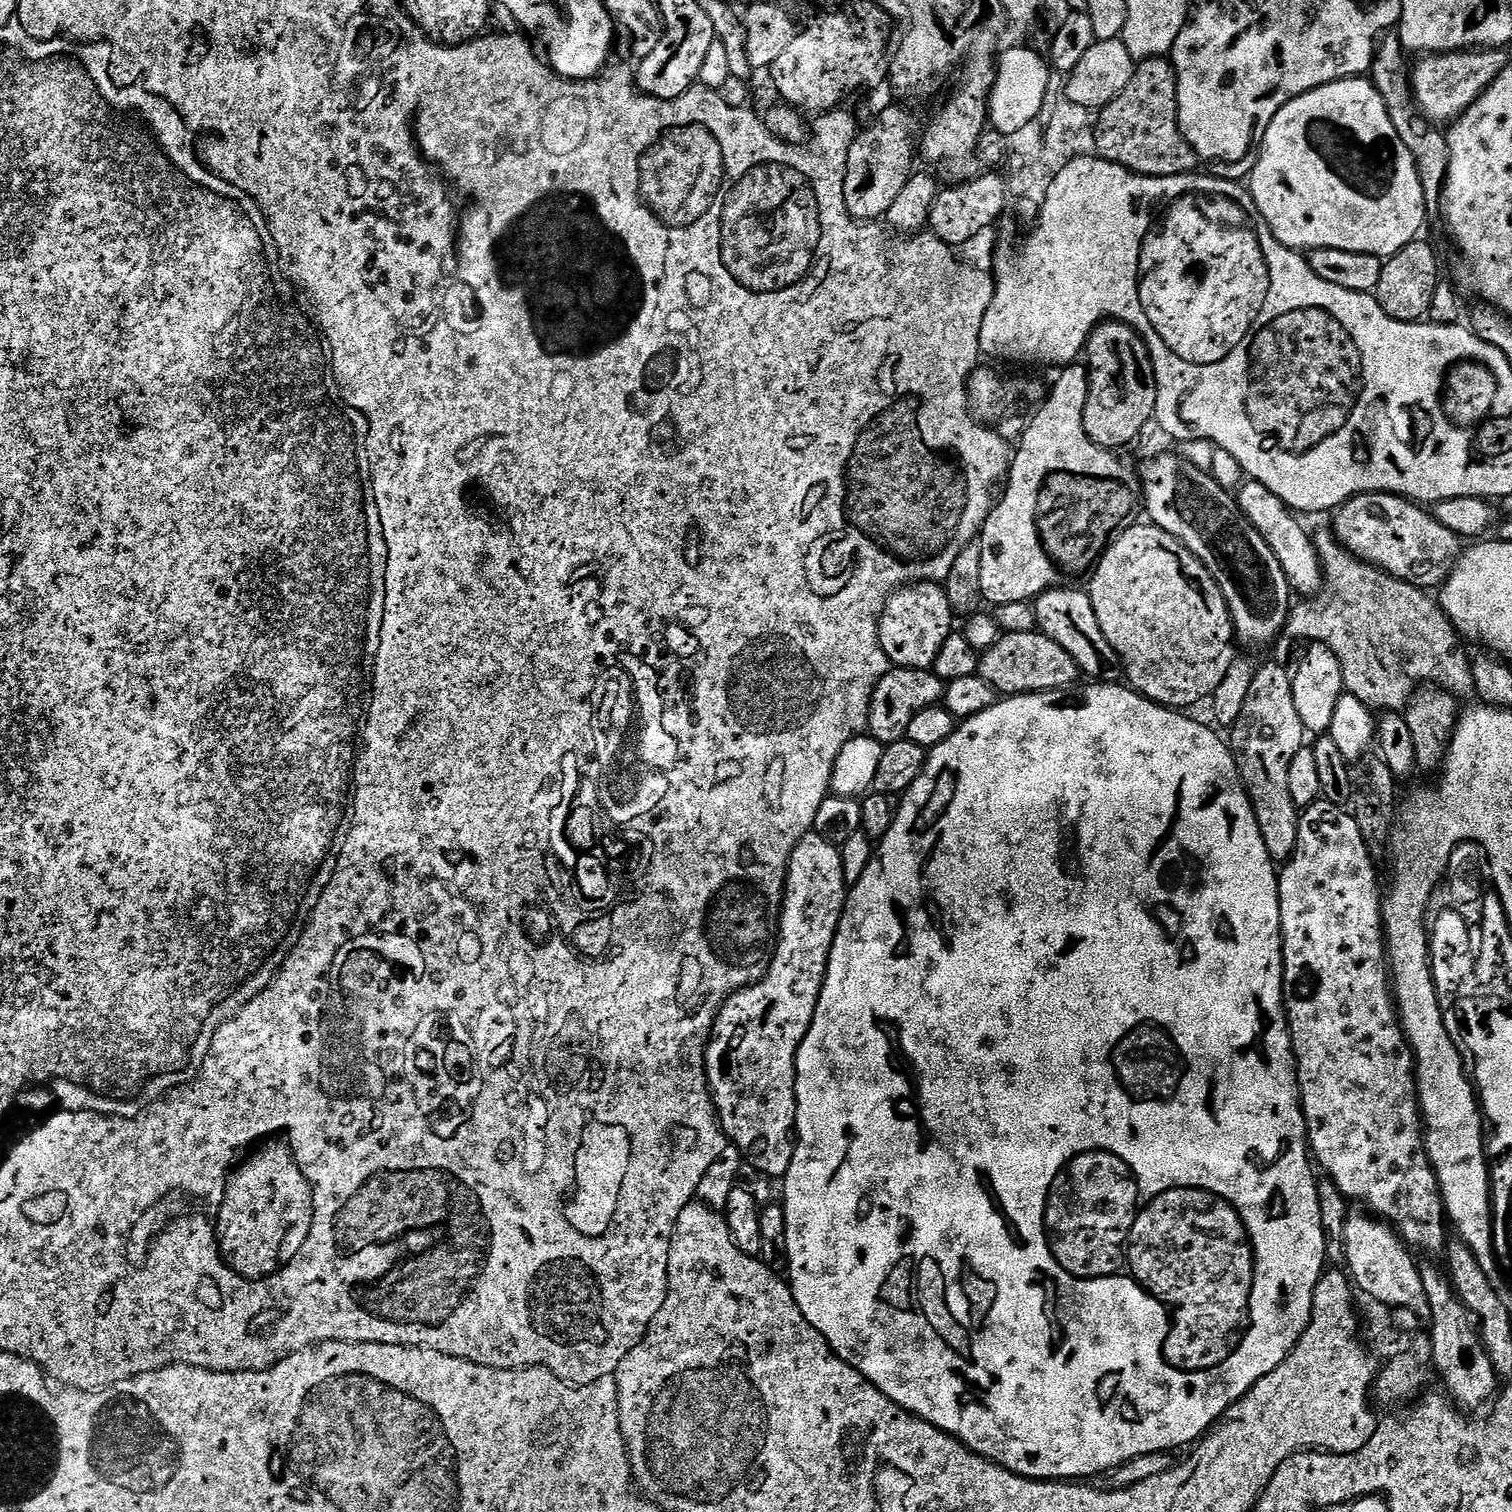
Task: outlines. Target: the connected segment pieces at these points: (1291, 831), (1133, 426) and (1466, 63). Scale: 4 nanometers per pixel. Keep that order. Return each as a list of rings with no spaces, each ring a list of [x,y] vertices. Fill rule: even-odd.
[[[1260,664],[1255,669],[1241,716],[1230,728],[1230,747],[1236,769],[1252,803],[1266,850],[1276,862],[1287,861],[1296,849],[1298,838],[1298,809],[1294,798],[1290,798],[1290,762],[1298,750],[1305,747],[1306,733],[1294,706],[1292,678],[1293,673],[1280,664]]]
[[[1109,320],[1103,324],[1098,325],[1092,336],[1088,339],[1086,345],[1086,359],[1087,367],[1090,369],[1090,375],[1088,378],[1088,401],[1086,402],[1086,410],[1084,411],[1084,425],[1086,426],[1086,434],[1092,439],[1098,446],[1103,448],[1110,448],[1113,450],[1121,450],[1127,444],[1132,444],[1140,436],[1140,431],[1149,423],[1153,423],[1156,414],[1156,375],[1154,374],[1154,366],[1152,365],[1152,359],[1148,353],[1148,347],[1144,345],[1144,340],[1138,333],[1134,331],[1129,324],[1122,324],[1119,320]]]
[[[1465,50],[1447,54],[1428,54],[1417,59],[1420,61],[1413,68],[1411,65],[1410,79],[1419,111],[1432,122],[1436,122],[1436,120],[1448,120],[1447,122],[1459,120],[1461,114],[1496,81],[1498,74],[1502,74],[1504,67],[1510,63],[1510,56],[1507,56],[1506,53],[1507,51],[1504,50]]]

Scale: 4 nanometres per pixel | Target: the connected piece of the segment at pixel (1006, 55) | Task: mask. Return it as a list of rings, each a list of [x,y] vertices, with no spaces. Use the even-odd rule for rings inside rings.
[[[1030,48],[1001,51],[997,61],[995,86],[989,96],[989,123],[1002,136],[1009,137],[1022,130],[1045,108],[1052,70],[1049,61]]]

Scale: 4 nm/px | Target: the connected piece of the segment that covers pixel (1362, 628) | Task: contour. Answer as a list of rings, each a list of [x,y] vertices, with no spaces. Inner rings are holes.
[[[1331,531],[1315,533],[1314,543],[1316,553],[1320,555],[1326,592],[1332,596],[1297,603],[1288,613],[1286,632],[1296,640],[1324,644],[1339,658],[1345,693],[1360,699],[1370,709],[1384,712],[1404,710],[1417,691],[1428,685],[1444,689],[1457,698],[1471,697],[1475,693],[1472,662],[1469,653],[1464,653],[1460,645],[1462,637],[1439,603],[1433,597],[1431,600],[1428,597],[1431,595],[1425,589],[1415,588],[1405,580],[1394,578],[1390,573],[1360,560],[1350,550],[1343,548]]]

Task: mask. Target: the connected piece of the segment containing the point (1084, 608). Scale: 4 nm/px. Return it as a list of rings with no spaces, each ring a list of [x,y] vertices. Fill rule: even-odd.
[[[1051,588],[1049,592],[1036,597],[1034,607],[1039,631],[1057,640],[1062,650],[1066,650],[1066,654],[1078,662],[1081,673],[1089,681],[1114,684],[1121,679],[1120,655],[1114,646],[1110,646],[1110,642],[1106,642],[1106,634],[1102,634],[1102,626],[1098,626],[1098,618],[1087,591],[1078,588]]]

